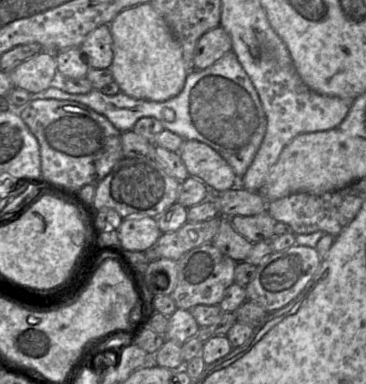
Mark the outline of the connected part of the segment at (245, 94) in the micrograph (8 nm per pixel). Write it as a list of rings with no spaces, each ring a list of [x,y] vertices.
[[[233,51],[226,53],[206,69],[190,71],[183,90],[175,97],[162,102],[136,99],[121,91],[116,95],[106,95],[98,89],[93,89],[86,94],[70,94],[62,89],[59,82],[53,84],[44,92],[33,95],[38,99],[71,100],[84,104],[105,116],[121,133],[132,130],[140,118],[155,118],[162,123],[164,129],[181,136],[184,140],[197,140],[217,151],[230,165],[236,175],[236,184],[232,189],[243,189],[239,179],[243,177],[251,165],[262,143],[267,126],[266,116],[259,95]]]

